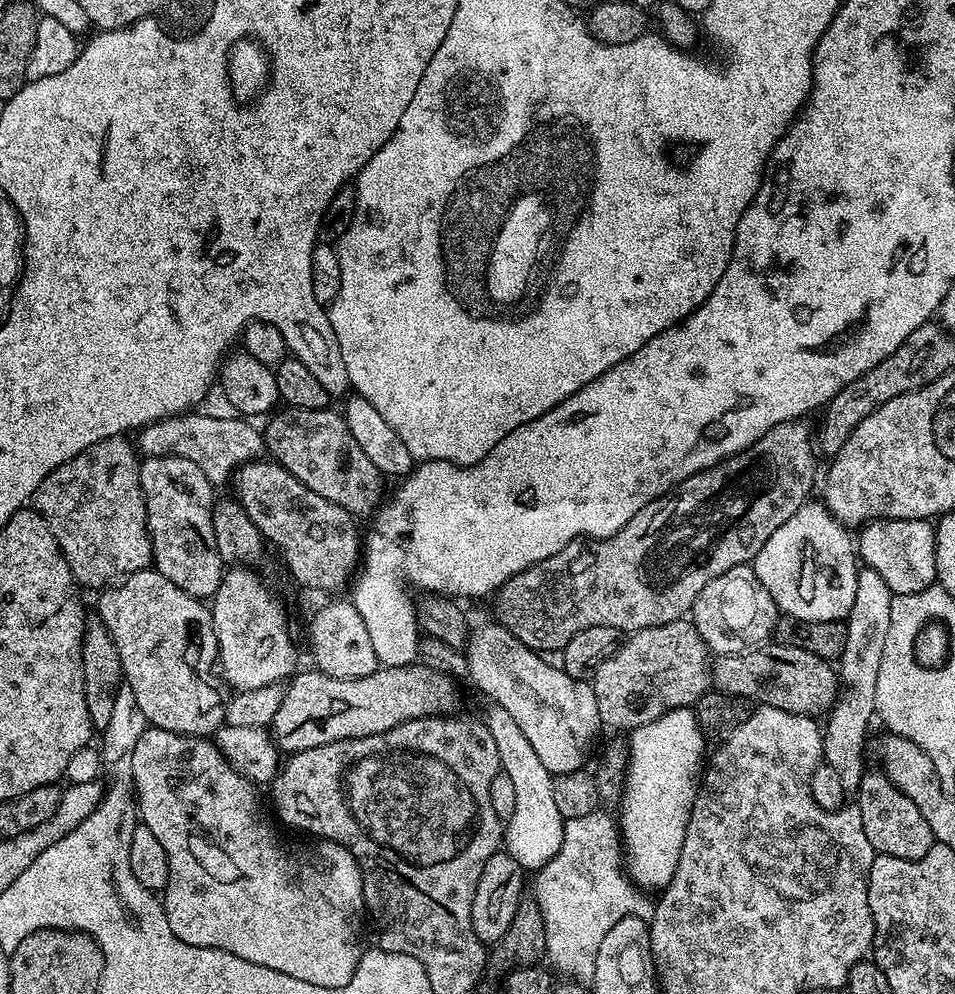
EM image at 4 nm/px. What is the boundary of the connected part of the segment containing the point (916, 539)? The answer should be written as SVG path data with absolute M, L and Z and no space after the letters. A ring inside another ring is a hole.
M880 519L861 527L856 549L863 565L882 575L892 591L919 592L936 581L936 531L927 520Z

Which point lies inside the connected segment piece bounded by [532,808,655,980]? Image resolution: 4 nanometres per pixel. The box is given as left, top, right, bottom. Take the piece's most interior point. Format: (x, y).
(582, 892)

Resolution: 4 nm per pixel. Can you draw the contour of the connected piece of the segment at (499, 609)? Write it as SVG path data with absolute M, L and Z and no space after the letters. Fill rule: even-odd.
M803 419L787 420L770 430L766 430L766 434L762 434L762 438L758 438L758 442L754 442L754 446L734 454L730 459L723 460L712 468L707 468L690 478L686 478L665 496L659 496L654 502L642 506L642 510L638 510L638 514L634 514L634 518L630 518L630 522L626 522L626 526L622 526L622 530L618 530L618 534L605 540L589 540L587 538L571 540L566 547L558 550L558 554L514 574L514 578L507 580L495 593L495 619L525 646L541 654L559 653L566 646L566 642L570 638L574 638L574 634L578 634L578 630L590 630L590 626L614 626L621 634L631 634L643 628L653 628L654 626L662 626L666 622L685 619L691 613L698 594L702 594L702 586L706 586L714 578L718 578L718 574L726 574L726 570L734 570L734 566L752 564L758 550L762 550L762 546L766 546L766 538L770 538L770 534L774 534L774 530L778 530L778 526L782 526L782 522L786 522L786 518L792 517L794 510L798 510L798 506L805 504L813 495L812 479L816 476L816 460L812 457L814 432L813 429L811 432L804 423Z

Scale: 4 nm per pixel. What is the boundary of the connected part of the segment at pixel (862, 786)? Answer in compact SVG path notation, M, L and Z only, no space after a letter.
M865 771L858 785L860 791L858 807L862 828L866 830L873 853L903 860L922 858L931 850L934 843L930 825L926 823L926 818L922 818L918 806L914 806L914 802L910 802L910 798L906 798L906 794L902 794L902 790L894 786L894 782L890 782L884 771L875 771Z

